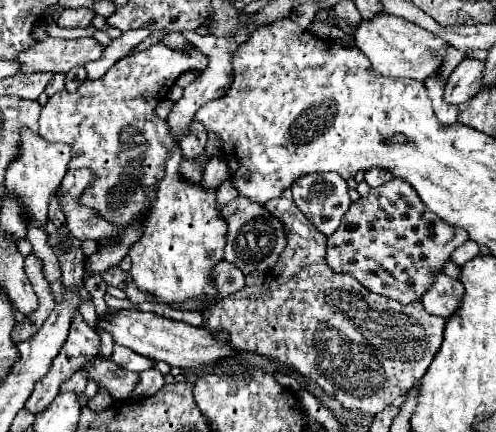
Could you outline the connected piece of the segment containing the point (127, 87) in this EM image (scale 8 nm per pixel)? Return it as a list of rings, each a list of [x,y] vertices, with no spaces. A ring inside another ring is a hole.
[[[161,43],[151,45],[145,51],[125,55],[119,59],[101,79],[85,79],[77,91],[59,91],[49,97],[47,105],[41,111],[39,119],[39,135],[47,141],[61,141],[71,145],[71,163],[69,169],[91,169],[97,179],[95,183],[83,193],[81,203],[87,207],[97,209],[101,217],[107,217],[111,223],[119,227],[119,233],[125,231],[133,215],[147,215],[143,221],[143,235],[131,247],[131,277],[137,289],[147,291],[155,297],[157,303],[173,305],[185,299],[201,299],[201,297],[217,297],[217,289],[213,285],[213,267],[223,259],[227,223],[221,219],[215,193],[203,191],[201,185],[193,185],[179,175],[179,161],[181,149],[177,141],[171,137],[167,121],[161,121],[155,115],[155,105],[167,95],[179,75],[187,71],[197,71],[201,67],[201,53],[199,49],[191,47],[189,51],[175,51]],[[131,125],[147,139],[147,147],[139,145],[119,145],[119,133]]]

